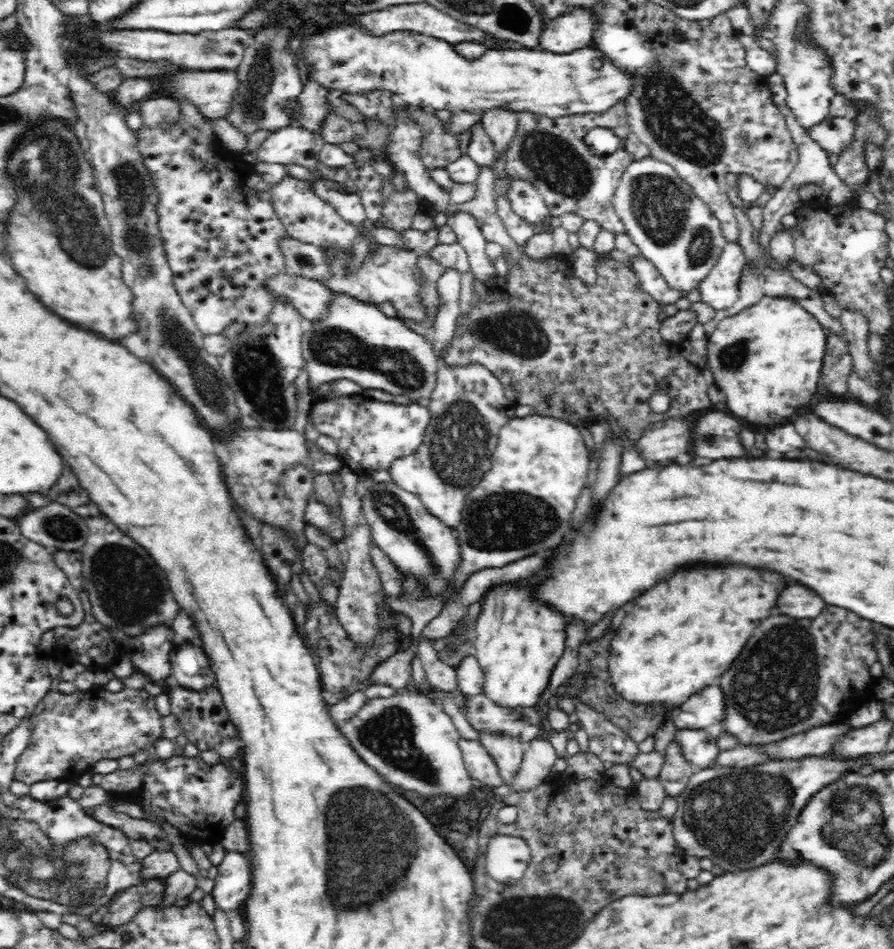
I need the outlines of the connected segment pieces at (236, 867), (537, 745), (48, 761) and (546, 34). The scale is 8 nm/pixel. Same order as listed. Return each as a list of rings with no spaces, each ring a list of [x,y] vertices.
[[[225,850],[223,859],[218,863],[218,876],[215,878],[216,890],[214,890],[214,901],[224,911],[238,909],[245,903],[251,892],[252,867],[250,854],[238,852],[237,850]]]
[[[536,738],[525,747],[522,768],[512,785],[517,788],[536,786],[536,782],[544,782],[553,774],[556,750],[549,739]]]
[[[94,687],[92,689],[80,691],[76,690],[72,694],[62,695],[56,690],[50,691],[45,696],[45,709],[41,714],[33,716],[33,727],[32,727],[32,736],[29,740],[28,746],[24,749],[24,752],[16,758],[12,770],[12,778],[23,782],[24,784],[30,785],[34,782],[40,782],[40,780],[56,780],[57,778],[72,779],[75,780],[79,778],[83,773],[90,771],[90,768],[94,762],[98,762],[102,759],[114,759],[122,758],[122,756],[133,756],[143,752],[145,748],[150,747],[154,744],[154,741],[157,738],[162,737],[163,733],[163,717],[160,715],[160,712],[156,709],[155,697],[151,696],[145,689],[133,689],[122,687],[116,692],[108,692],[105,688]]]
[[[573,7],[544,26],[538,38],[537,48],[563,54],[590,47],[602,22],[603,18],[600,18],[595,7]]]

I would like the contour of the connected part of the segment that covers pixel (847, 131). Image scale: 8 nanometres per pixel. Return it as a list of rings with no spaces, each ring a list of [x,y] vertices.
[[[826,116],[805,130],[825,151],[838,153],[852,138],[854,123],[842,116]]]

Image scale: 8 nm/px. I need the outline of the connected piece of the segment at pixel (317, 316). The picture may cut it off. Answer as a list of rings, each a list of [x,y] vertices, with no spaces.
[[[290,272],[271,280],[275,294],[289,298],[307,324],[326,321],[334,309],[334,290],[325,283]]]

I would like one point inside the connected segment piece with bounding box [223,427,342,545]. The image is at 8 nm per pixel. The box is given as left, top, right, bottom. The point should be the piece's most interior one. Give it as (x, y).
(271, 473)

